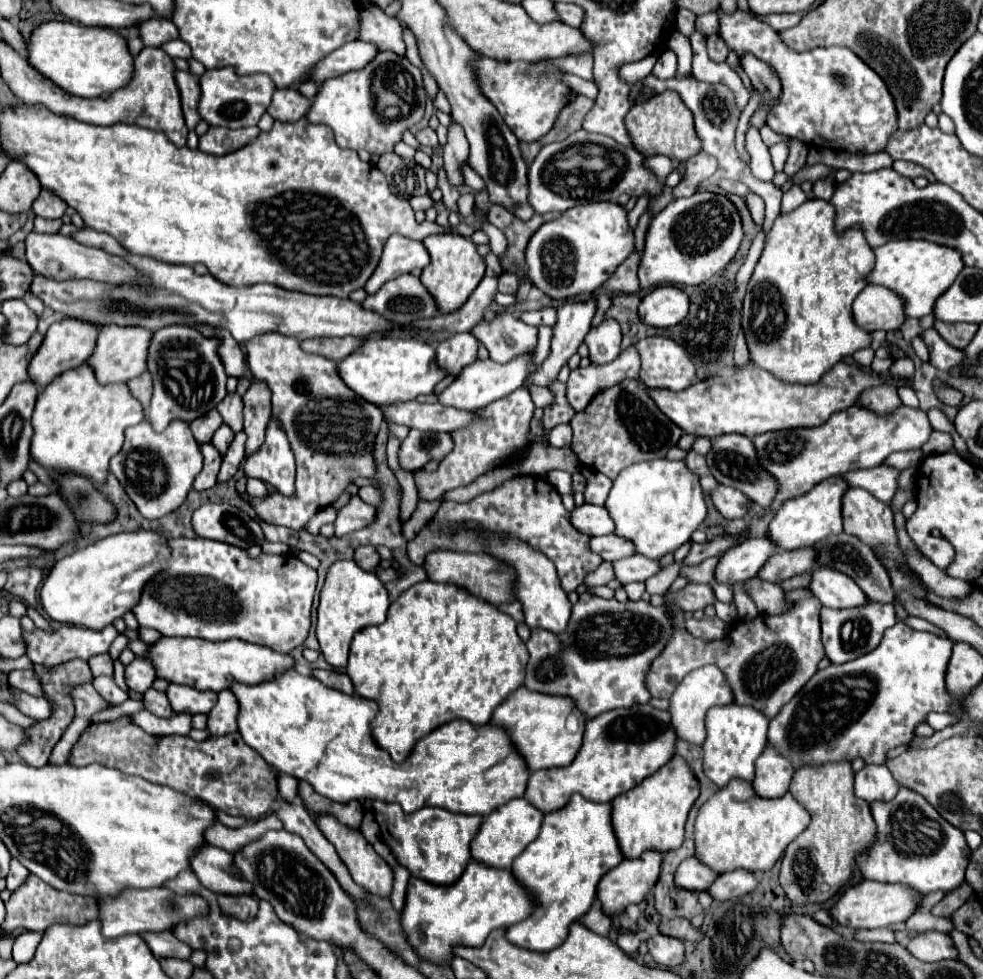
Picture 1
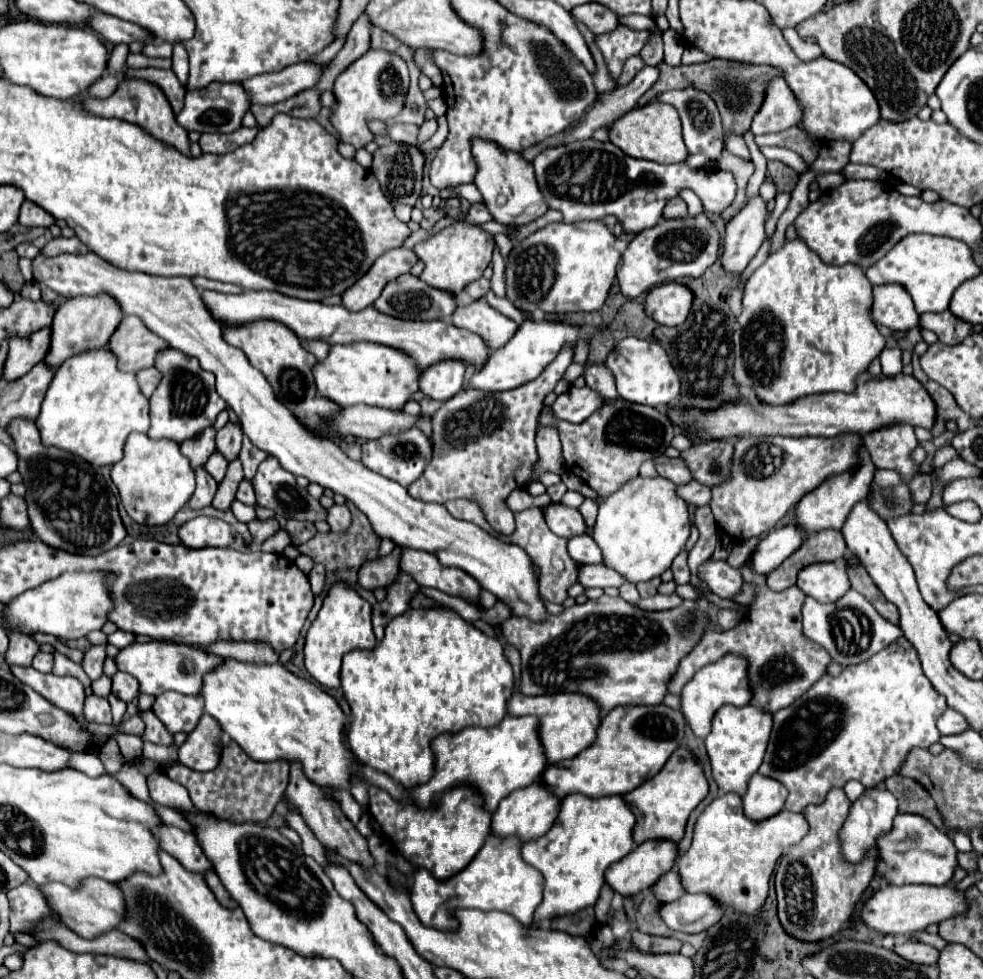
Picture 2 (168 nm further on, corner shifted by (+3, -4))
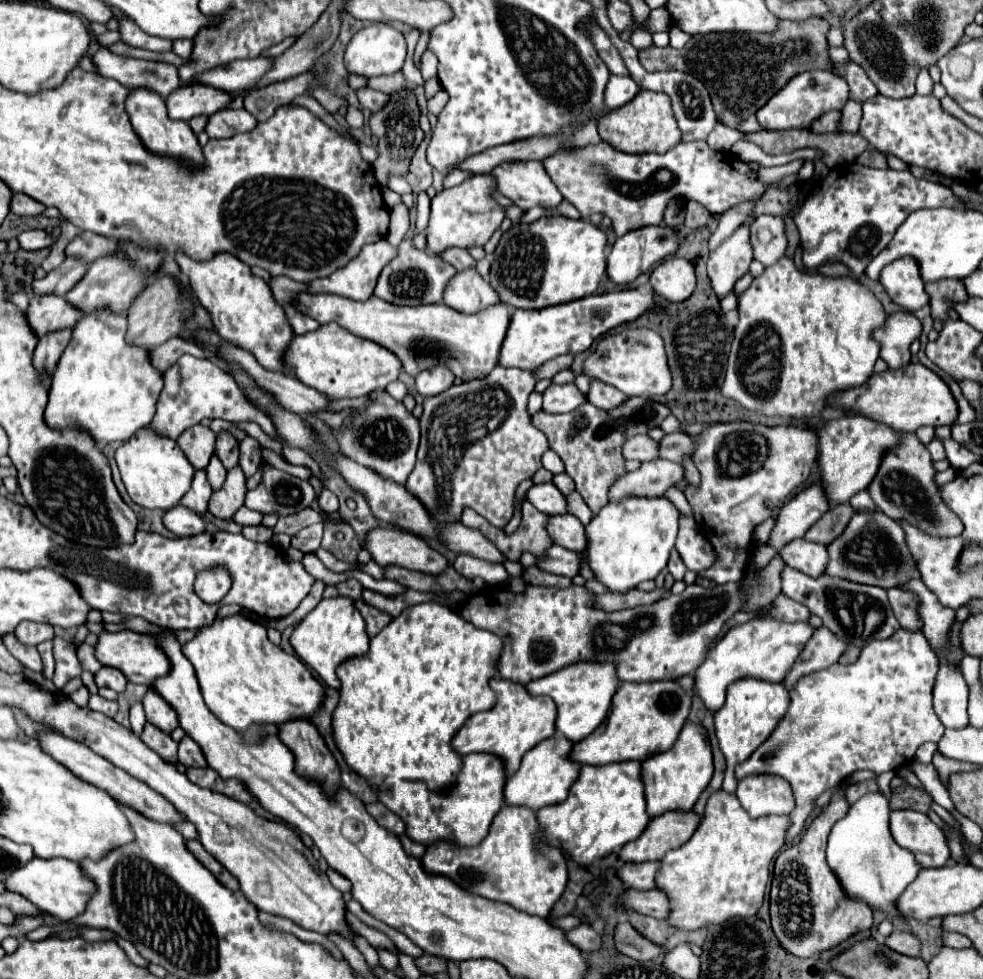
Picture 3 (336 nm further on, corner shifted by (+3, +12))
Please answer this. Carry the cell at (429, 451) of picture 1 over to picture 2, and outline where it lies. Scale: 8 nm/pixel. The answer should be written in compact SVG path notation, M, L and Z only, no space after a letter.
M418 428L404 432L402 436L382 436L378 440L368 440L362 448L364 466L368 466L372 472L382 474L402 486L408 486L410 482L414 482L430 464L430 460L432 460L432 444L424 436L424 432Z

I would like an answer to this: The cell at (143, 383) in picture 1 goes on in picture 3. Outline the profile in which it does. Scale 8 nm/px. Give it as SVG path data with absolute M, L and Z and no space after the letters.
M176 336L176 338L170 338L170 340L166 340L164 344L160 344L152 350L152 362L156 364L156 368L160 372L166 372L166 368L170 368L170 364L174 364L184 354L190 354L190 356L196 356L196 358L206 358L204 352L198 350L194 344Z

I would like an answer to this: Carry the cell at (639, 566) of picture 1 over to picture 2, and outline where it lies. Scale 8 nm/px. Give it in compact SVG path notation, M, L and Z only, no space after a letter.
M600 564L600 566L582 566L578 582L586 588L592 588L592 586L620 588L622 584L626 584L626 578L620 572L616 572L614 568L608 568L604 564Z

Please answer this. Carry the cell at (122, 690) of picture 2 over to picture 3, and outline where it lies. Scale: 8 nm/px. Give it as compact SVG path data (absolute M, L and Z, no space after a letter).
M102 668L102 670L94 676L94 682L96 682L98 688L108 686L108 688L112 688L112 690L116 690L116 692L124 692L124 688L126 688L126 684L128 684L126 676L122 676L122 672L118 672L116 668Z

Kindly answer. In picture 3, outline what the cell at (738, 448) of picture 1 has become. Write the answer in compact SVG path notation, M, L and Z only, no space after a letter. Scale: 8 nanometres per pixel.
M684 432L668 434L658 442L658 456L672 462L682 462L682 458L690 456L692 450L694 450L694 438Z

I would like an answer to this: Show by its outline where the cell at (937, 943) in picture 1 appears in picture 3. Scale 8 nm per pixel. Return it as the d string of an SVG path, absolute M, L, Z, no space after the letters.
M894 932L884 942L890 950L904 954L904 956L918 956L920 954L920 940L914 938L912 932Z

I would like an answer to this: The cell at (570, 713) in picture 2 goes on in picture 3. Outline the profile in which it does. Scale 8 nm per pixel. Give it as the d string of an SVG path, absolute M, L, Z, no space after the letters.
M574 662L546 678L538 678L526 684L530 694L546 694L556 702L556 728L572 742L590 736L602 724L602 720L608 716L608 708L618 686L620 680L616 674L616 666L612 662Z

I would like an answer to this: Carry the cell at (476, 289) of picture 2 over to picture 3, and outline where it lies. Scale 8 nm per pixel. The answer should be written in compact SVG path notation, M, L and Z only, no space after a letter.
M446 248L440 254L440 258L446 260L448 264L452 264L456 270L462 270L462 268L468 268L468 266L476 266L476 260L462 248Z

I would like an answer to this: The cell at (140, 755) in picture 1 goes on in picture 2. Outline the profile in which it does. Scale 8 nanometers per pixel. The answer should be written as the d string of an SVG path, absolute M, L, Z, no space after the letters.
M228 742L222 748L220 764L214 770L198 772L180 762L172 764L170 768L162 768L170 780L180 782L188 790L198 810L210 812L220 820L230 820L236 824L266 822L272 816L288 786L288 770L290 764L258 764L256 760L250 760L250 756L246 756L234 742Z

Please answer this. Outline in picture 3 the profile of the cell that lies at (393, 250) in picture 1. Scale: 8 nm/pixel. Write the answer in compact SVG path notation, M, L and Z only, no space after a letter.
M386 240L366 244L354 260L336 270L328 278L308 282L308 294L338 294L356 302L364 302L374 294L382 268L396 256L398 248Z

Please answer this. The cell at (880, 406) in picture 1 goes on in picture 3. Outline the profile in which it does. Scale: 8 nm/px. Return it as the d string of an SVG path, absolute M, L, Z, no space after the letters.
M900 432L900 436L902 436L900 438L902 444L898 444L898 450L892 450L884 456L880 470L868 488L874 504L892 520L896 522L904 520L908 524L914 524L916 528L920 528L930 536L938 536L938 538L960 536L964 526L940 496L940 488L934 482L936 470L932 466L930 452L926 450L926 446L918 442L916 434L910 436L906 432Z

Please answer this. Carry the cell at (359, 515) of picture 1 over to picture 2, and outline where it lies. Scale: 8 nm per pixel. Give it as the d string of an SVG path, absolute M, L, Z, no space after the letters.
M334 504L328 510L328 520L326 522L330 524L330 530L332 532L346 532L350 528L350 524L352 524L352 514L350 514L348 506Z

